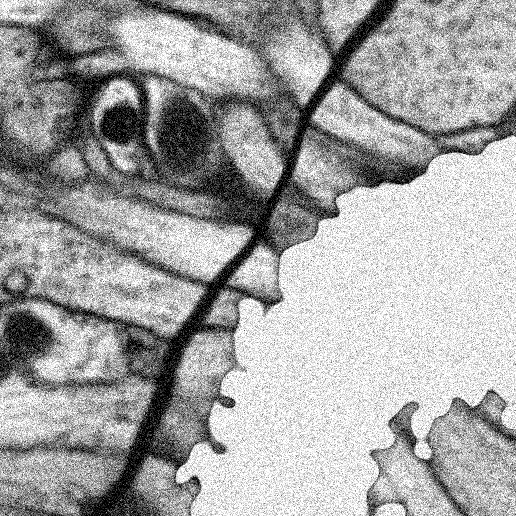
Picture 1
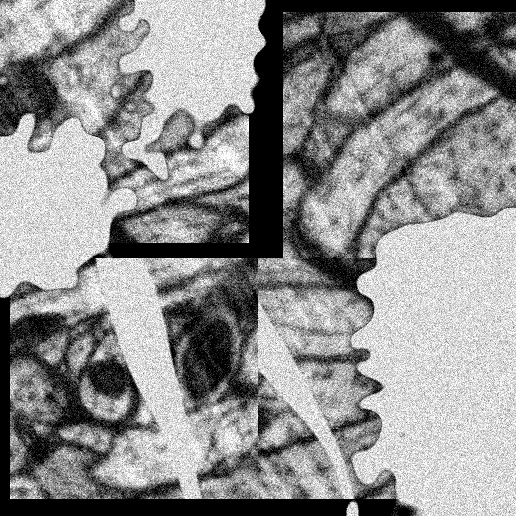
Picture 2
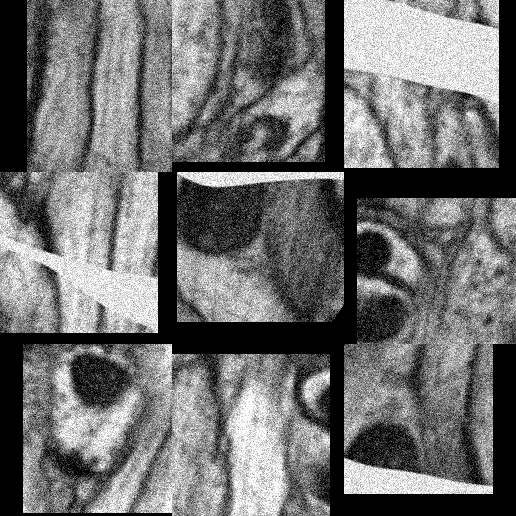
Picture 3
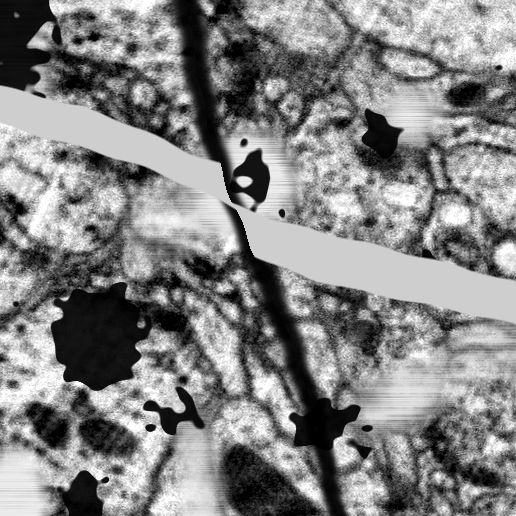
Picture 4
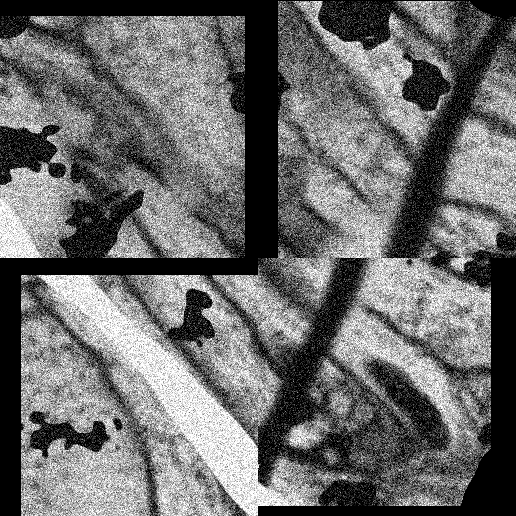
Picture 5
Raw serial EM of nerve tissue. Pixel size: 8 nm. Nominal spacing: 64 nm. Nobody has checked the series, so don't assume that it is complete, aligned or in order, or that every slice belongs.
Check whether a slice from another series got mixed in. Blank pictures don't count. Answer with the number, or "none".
4

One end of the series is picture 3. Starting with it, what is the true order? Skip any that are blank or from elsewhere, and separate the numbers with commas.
3, 1, 2, 5

